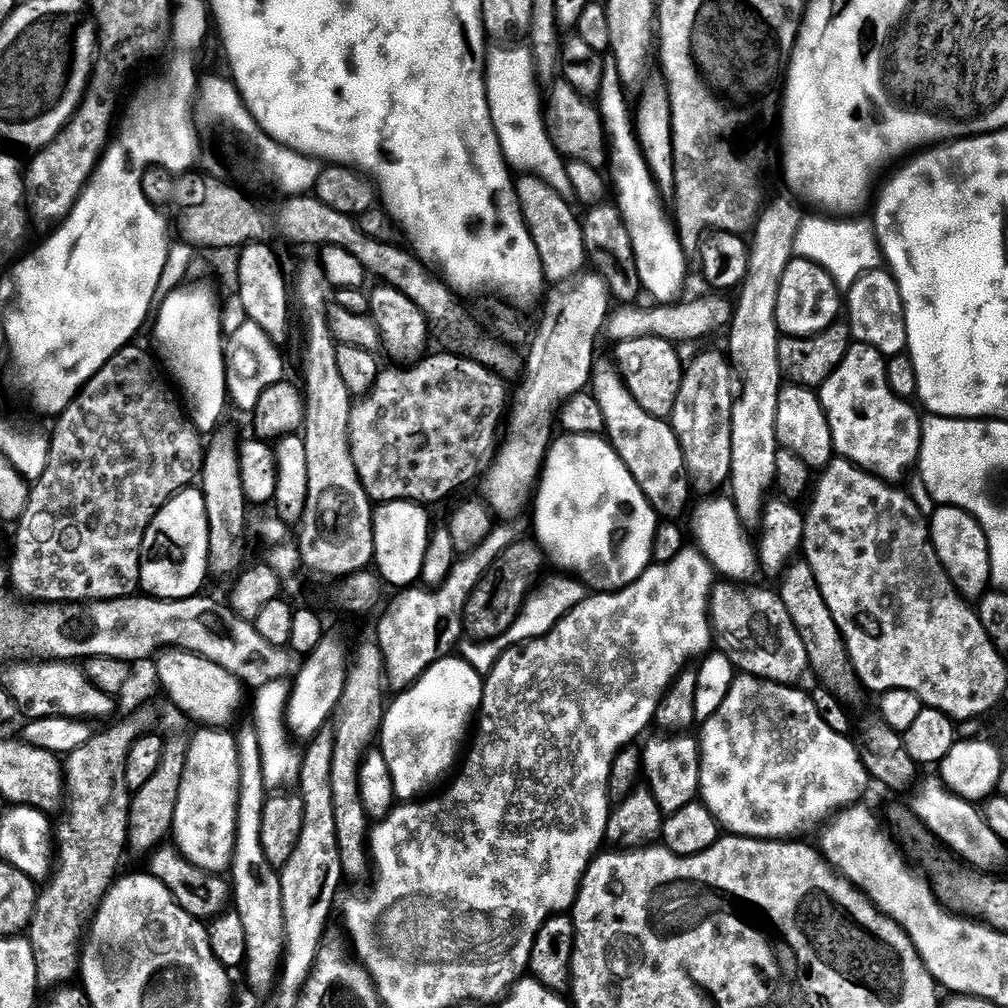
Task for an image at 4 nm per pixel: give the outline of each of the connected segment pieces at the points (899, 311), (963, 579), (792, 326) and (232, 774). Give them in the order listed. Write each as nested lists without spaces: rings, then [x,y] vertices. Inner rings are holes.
[[[883,267],[862,274],[858,282],[846,292],[846,323],[852,332],[852,340],[878,350],[886,358],[905,355],[908,347],[906,314],[898,284],[891,271]]]
[[[947,506],[935,510],[937,512],[930,516],[930,531],[936,557],[942,562],[950,582],[954,582],[960,595],[969,602],[979,601],[992,584],[992,563],[986,534],[980,523],[966,510]]]
[[[793,258],[786,266],[785,274],[782,275],[781,285],[778,286],[778,302],[776,308],[776,320],[779,331],[784,336],[817,336],[819,332],[825,332],[834,323],[837,323],[838,315],[842,312],[842,292],[836,283],[818,266],[809,260]]]
[[[204,726],[199,729],[201,732],[191,733],[189,739],[189,750],[186,756],[185,769],[182,773],[181,789],[178,791],[177,809],[174,811],[174,820],[171,835],[176,838],[174,840],[175,847],[180,849],[182,855],[194,862],[194,866],[198,866],[207,872],[215,872],[224,874],[231,869],[232,855],[234,854],[234,846],[236,845],[236,823],[238,822],[238,794],[240,793],[240,767],[238,766],[238,746],[236,745],[236,737],[224,726]]]

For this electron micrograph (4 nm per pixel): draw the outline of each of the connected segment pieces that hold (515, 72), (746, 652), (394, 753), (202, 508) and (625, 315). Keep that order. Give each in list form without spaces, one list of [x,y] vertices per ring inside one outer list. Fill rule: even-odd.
[[[516,42],[511,46],[496,46],[486,56],[484,70],[490,118],[498,134],[498,142],[504,151],[504,158],[517,173],[537,176],[546,182],[567,204],[577,203],[574,186],[570,186],[570,174],[565,157],[554,146],[548,134],[546,112],[542,98],[538,94],[541,87],[536,78],[536,67],[532,62],[532,50],[523,43]]]
[[[717,583],[708,597],[708,623],[712,627],[715,647],[726,658],[730,658],[733,668],[743,675],[757,676],[760,680],[769,680],[775,684],[799,685],[804,672],[809,671],[806,646],[802,642],[802,634],[798,634],[794,622],[790,622],[790,614],[786,614],[786,606],[779,595],[775,591],[767,592],[764,588],[740,588],[744,586],[727,583]]]
[[[453,654],[434,662],[434,666],[426,669],[407,690],[395,697],[393,704],[391,701],[387,705],[384,725],[380,728],[378,737],[378,748],[386,758],[386,766],[390,766],[397,801],[412,802],[423,797],[427,793],[424,791],[434,787],[452,767],[455,769],[461,759],[460,747],[464,744],[464,735],[467,734],[468,727],[470,732],[480,711],[485,677],[474,671],[467,659],[459,660],[458,656]]]
[[[196,486],[183,488],[150,522],[146,530],[146,538],[140,551],[140,588],[147,595],[157,600],[185,600],[191,596],[199,596],[205,591],[204,579],[209,579],[208,567],[208,522],[206,502],[201,489]]]
[[[712,292],[689,299],[690,302],[684,300],[669,305],[651,306],[650,309],[638,308],[636,304],[624,304],[615,307],[609,313],[604,332],[616,344],[644,337],[662,338],[664,341],[675,344],[698,340],[716,330],[723,331],[729,327],[732,322],[734,304],[727,298],[729,298],[727,295]]]

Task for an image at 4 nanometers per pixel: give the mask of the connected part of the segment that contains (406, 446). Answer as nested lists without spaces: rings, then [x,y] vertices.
[[[440,352],[437,356],[425,355],[419,362],[411,366],[396,366],[400,368],[385,367],[381,371],[380,377],[374,382],[374,386],[369,390],[367,396],[361,396],[352,405],[348,426],[349,450],[352,452],[352,461],[358,472],[360,485],[366,490],[366,494],[377,505],[386,502],[398,502],[399,500],[409,500],[415,504],[433,506],[439,500],[444,500],[447,496],[452,496],[463,484],[479,481],[484,473],[488,471],[494,457],[498,452],[498,441],[488,436],[487,428],[501,427],[502,421],[506,416],[506,409],[510,404],[510,388],[506,385],[505,377],[495,373],[492,369],[474,362],[467,355],[451,356],[448,352]]]

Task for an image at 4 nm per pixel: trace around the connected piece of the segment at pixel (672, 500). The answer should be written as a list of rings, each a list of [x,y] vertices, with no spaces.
[[[603,362],[595,365],[592,374],[591,391],[602,410],[604,432],[613,450],[622,458],[626,470],[638,482],[642,494],[652,504],[657,517],[668,522],[676,522],[684,511],[689,511],[688,492],[690,485],[684,471],[682,446],[674,434],[671,423],[659,416],[646,414],[621,380],[619,373],[609,364]]]

